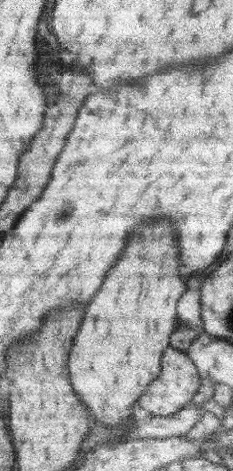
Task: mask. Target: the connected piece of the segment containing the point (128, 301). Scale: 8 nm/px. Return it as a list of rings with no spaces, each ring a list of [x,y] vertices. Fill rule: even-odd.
[[[155,222],[153,226],[143,224],[143,232],[135,232],[127,256],[119,260],[119,268],[111,272],[103,292],[95,296],[83,330],[75,341],[75,352],[71,356],[70,369],[75,390],[95,415],[95,420],[107,426],[125,426],[133,418],[135,404],[148,390],[148,386],[162,374],[164,351],[170,346],[170,339],[180,324],[175,307],[179,298],[187,292],[185,282],[179,276],[179,248],[175,230],[167,222]]]

